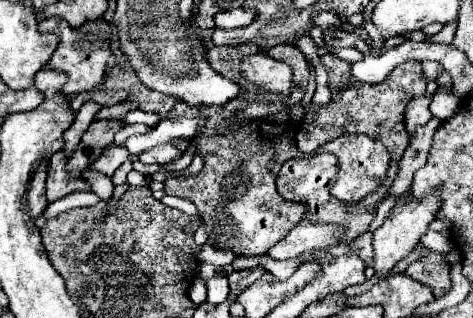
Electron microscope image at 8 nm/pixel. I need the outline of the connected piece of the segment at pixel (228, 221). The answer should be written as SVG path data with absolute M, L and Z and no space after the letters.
M289 44L273 46L269 50L269 56L275 60L283 60L293 68L289 112L281 112L265 120L229 122L229 114L241 110L241 104L237 100L231 100L231 104L223 106L187 106L179 100L171 112L171 116L201 116L201 132L197 132L195 144L197 152L205 160L205 166L193 178L167 178L165 194L173 194L193 202L205 222L207 244L219 250L233 250L235 256L265 254L281 238L285 238L305 214L303 204L289 204L279 196L275 188L275 178L287 158L301 156L297 146L293 146L293 118L301 116L297 92L307 90L309 64L303 52L297 46Z

